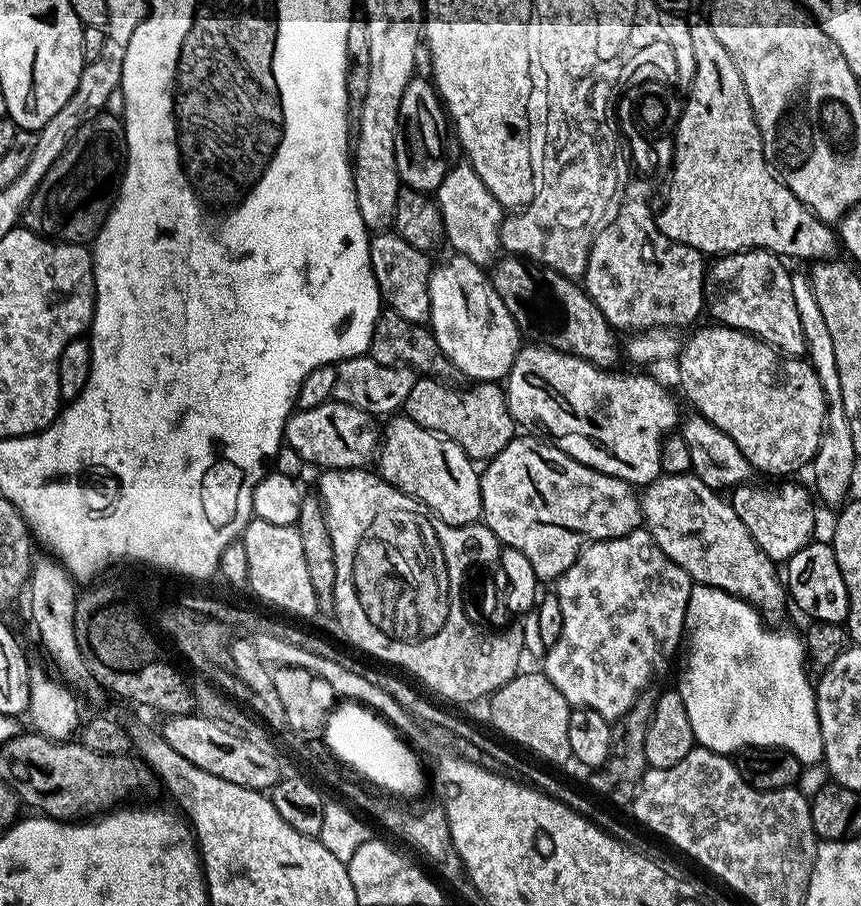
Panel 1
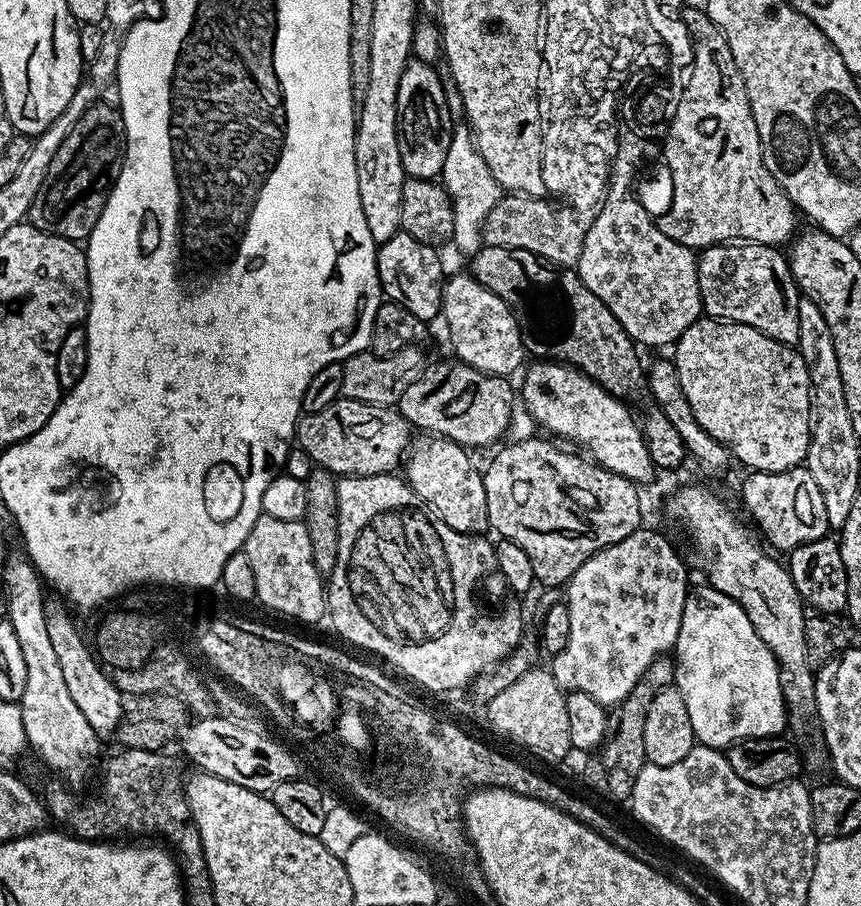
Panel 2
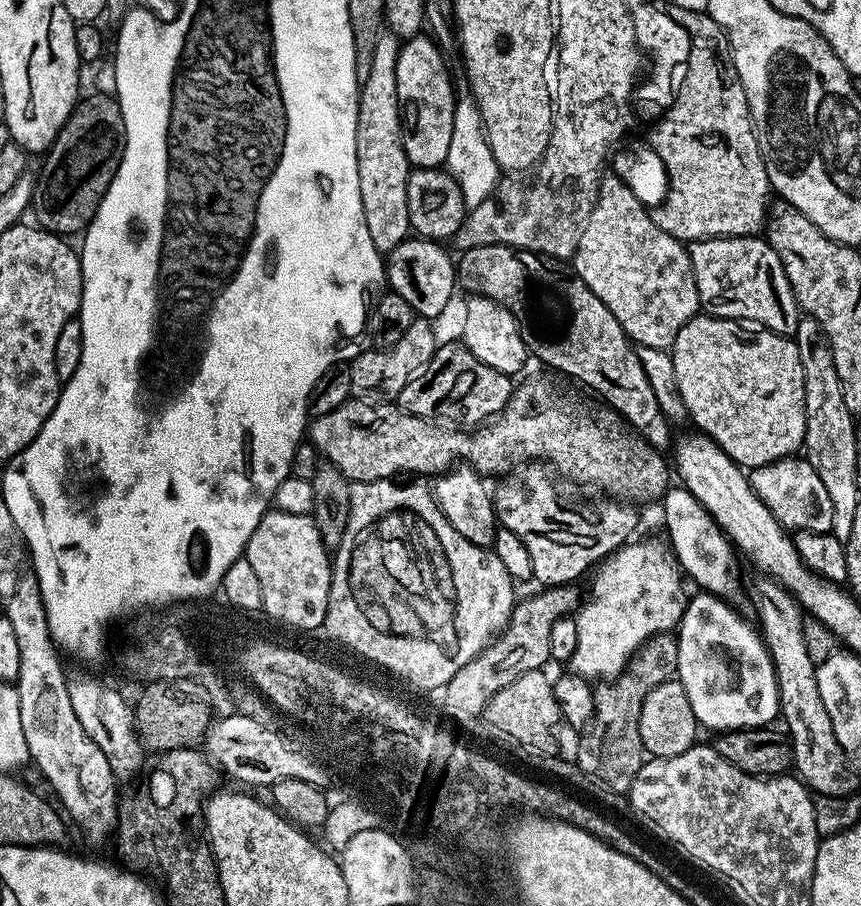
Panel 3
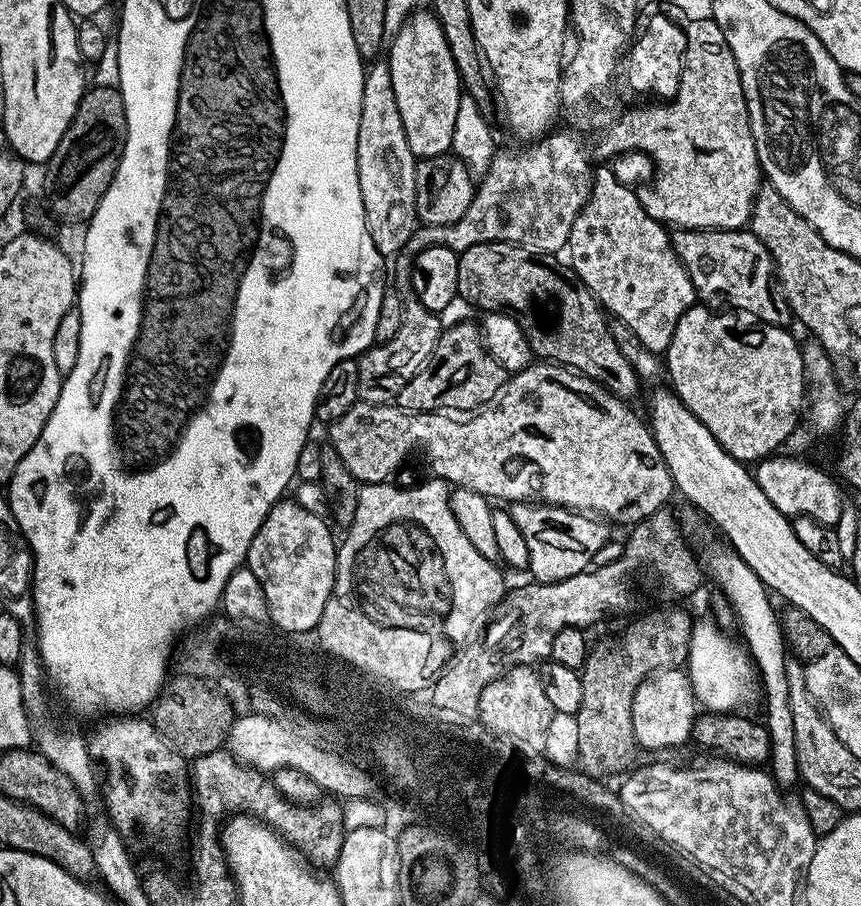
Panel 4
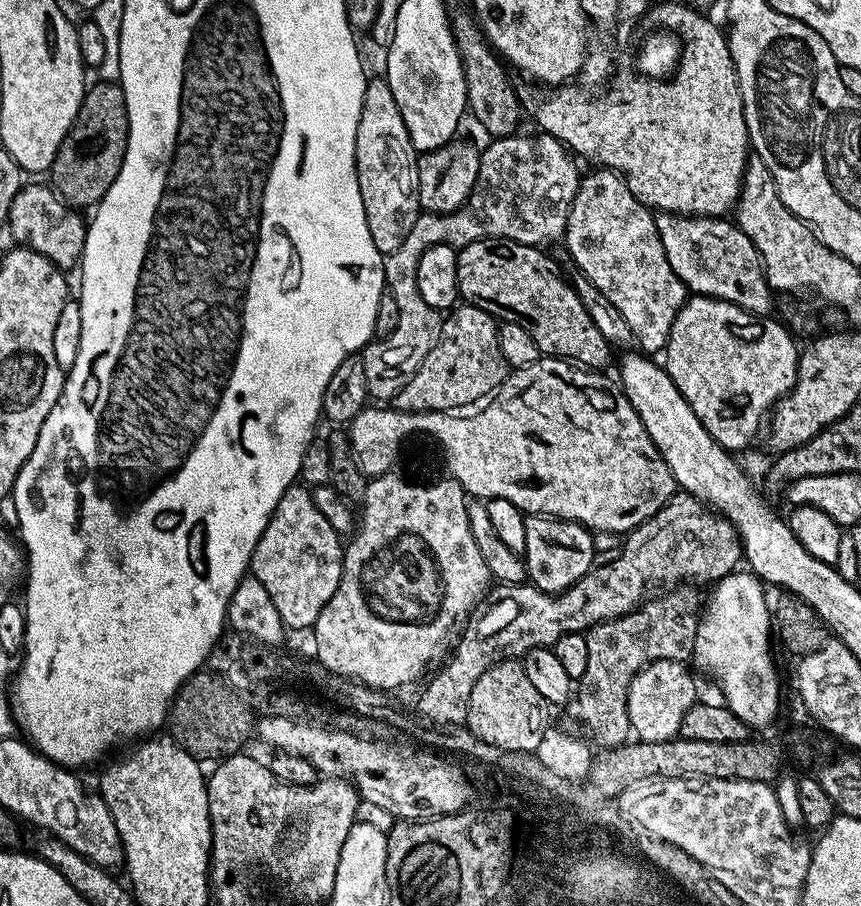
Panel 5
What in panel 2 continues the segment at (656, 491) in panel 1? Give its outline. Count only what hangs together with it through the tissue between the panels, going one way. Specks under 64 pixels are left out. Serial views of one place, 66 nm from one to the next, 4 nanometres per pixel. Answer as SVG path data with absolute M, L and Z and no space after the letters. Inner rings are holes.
M680 488L668 508L688 531L696 564L708 575L707 583L746 610L758 638L774 654L780 667L787 723L796 732L806 731L816 711L816 678L806 654L806 605L787 567L781 561L779 564L775 555L767 556L760 549L761 541L748 533L749 525L744 525L708 488Z

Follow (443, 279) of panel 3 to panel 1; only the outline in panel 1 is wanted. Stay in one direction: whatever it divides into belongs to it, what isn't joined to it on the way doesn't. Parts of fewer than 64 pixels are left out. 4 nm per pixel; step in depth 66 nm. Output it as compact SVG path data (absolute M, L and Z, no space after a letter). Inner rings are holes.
M395 230L375 233L369 239L370 266L380 287L380 299L402 318L415 324L428 324L430 314L430 290L428 283L432 277L433 261L428 261L429 253L403 240Z

